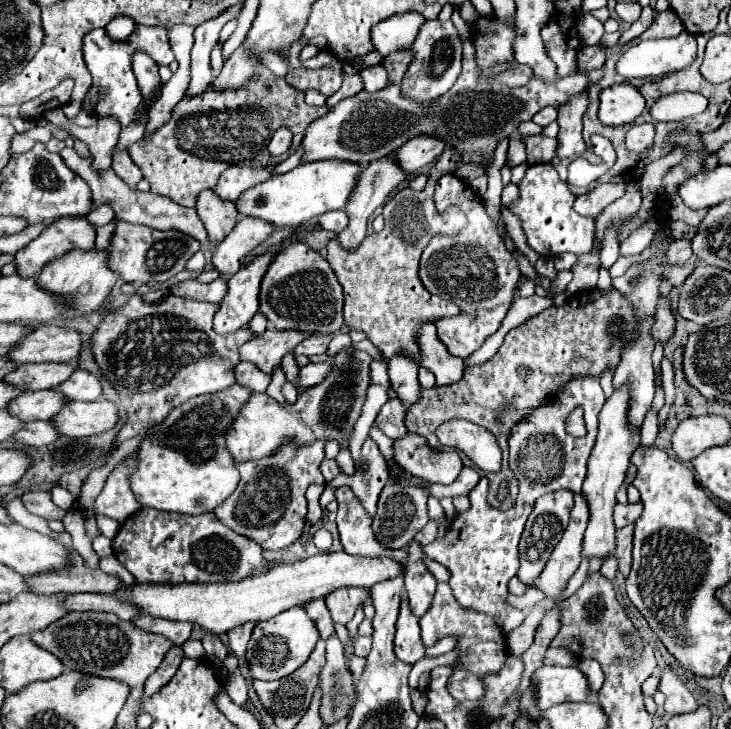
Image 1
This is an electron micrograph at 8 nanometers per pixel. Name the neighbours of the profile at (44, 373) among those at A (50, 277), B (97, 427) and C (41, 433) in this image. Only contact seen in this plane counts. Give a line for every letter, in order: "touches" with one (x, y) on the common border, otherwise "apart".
A: apart
B: apart
C: apart

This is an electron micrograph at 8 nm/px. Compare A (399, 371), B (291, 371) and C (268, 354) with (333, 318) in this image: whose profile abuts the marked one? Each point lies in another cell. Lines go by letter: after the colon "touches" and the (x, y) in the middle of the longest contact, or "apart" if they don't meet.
A: apart
B: apart
C: touches (289, 330)

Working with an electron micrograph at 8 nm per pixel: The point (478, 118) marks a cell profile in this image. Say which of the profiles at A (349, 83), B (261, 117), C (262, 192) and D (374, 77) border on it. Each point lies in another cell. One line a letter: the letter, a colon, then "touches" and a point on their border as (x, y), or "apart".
A: touches (347, 97)
B: touches (312, 121)
C: touches (333, 158)
D: touches (385, 87)

